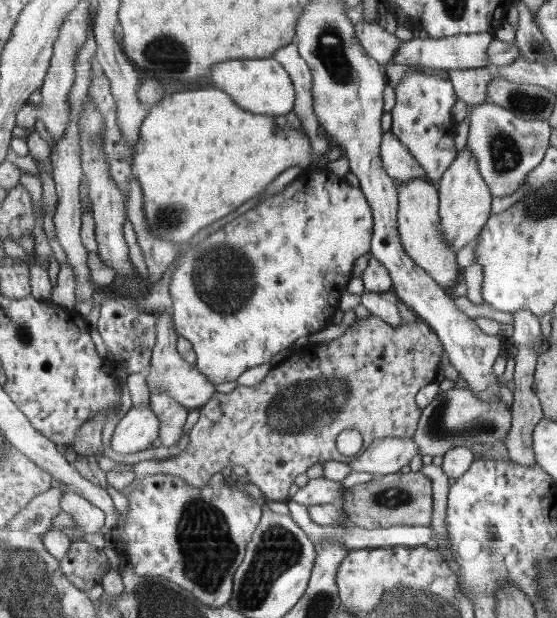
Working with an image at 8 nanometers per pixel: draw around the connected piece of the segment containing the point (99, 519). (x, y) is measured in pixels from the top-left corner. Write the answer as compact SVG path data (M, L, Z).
M67 491L61 502L63 511L75 518L75 523L86 533L99 533L106 525L106 512L97 507L91 500L81 495Z

